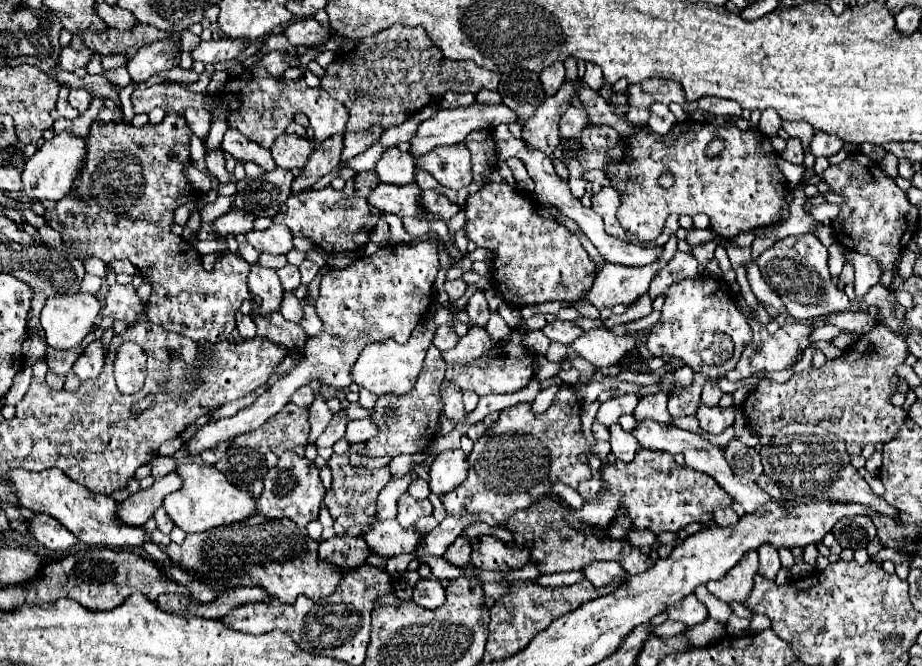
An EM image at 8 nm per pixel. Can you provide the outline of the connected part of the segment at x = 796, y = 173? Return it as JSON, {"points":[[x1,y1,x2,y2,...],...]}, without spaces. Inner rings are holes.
{"points":[[778,156,778,168,780,168,780,172,786,176,786,180,788,180,788,188,792,190,794,186,798,186,798,182,802,180,802,176,806,174,806,170,802,170,802,166,794,166,794,164,790,164,790,162,786,162,782,156]]}

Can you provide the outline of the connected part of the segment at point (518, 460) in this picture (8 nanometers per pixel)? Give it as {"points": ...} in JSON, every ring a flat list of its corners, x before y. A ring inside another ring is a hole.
{"points":[[570,398,566,402,554,402,542,414,534,414,530,402,502,410,498,422,476,440,468,456,468,478,456,490,440,498,446,514,454,518,490,514,496,524,506,526,518,510,528,510,532,502,552,494,552,484,562,482,578,490,580,482,592,478,590,468,576,458,580,452,588,450,580,426,580,406,578,398]]}

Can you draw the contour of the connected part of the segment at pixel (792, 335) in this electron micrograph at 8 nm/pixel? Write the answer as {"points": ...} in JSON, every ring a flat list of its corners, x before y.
{"points":[[748,312,748,322,750,322,750,328,752,328,752,334,754,336,752,336,750,344,746,346,746,350,742,352,736,368,730,370,730,372,726,372,726,378,730,382,746,380,748,376,752,376,758,370,768,370,768,372,772,372,772,370,786,370,786,368,790,368,796,362,796,358,800,356,800,352,804,348,808,348,808,344,810,344,808,342,810,326,806,326,806,324,798,324,798,322,784,324,776,334,768,334,766,326,760,324,752,312]]}

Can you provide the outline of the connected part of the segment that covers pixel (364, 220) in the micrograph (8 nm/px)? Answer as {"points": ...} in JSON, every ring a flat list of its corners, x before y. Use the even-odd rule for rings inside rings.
{"points":[[374,170,360,172,360,184,356,182,356,196,348,198,344,192,334,190,332,186,320,188,320,190,306,190,296,196,290,196,278,210,278,214,272,218,274,224,284,224,292,230,294,236,306,236,314,240,316,246,320,246,324,252,354,252,356,248,364,246,370,238,372,228,378,222,380,212,366,202,368,192,378,184,378,174]]}

